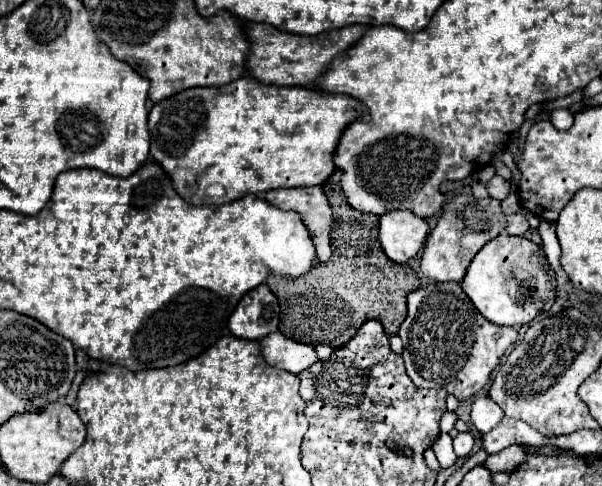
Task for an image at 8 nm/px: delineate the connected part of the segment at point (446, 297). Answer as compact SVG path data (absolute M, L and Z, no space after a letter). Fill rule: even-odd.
M432 282L408 294L408 316L398 336L404 342L406 374L418 388L446 388L458 400L478 394L508 346L518 340L510 326L488 322L456 282Z

